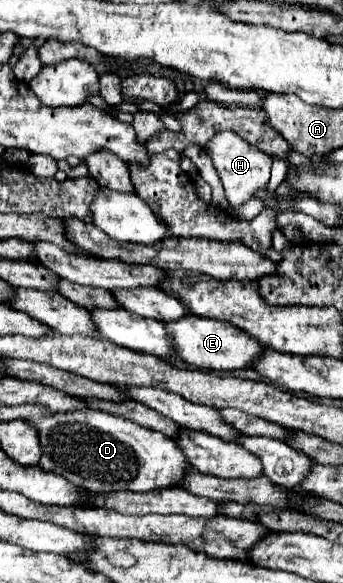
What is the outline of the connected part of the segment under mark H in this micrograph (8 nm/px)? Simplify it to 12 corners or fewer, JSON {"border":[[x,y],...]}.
{"border":[[236,132],[206,152],[230,204],[268,184],[272,158]]}

